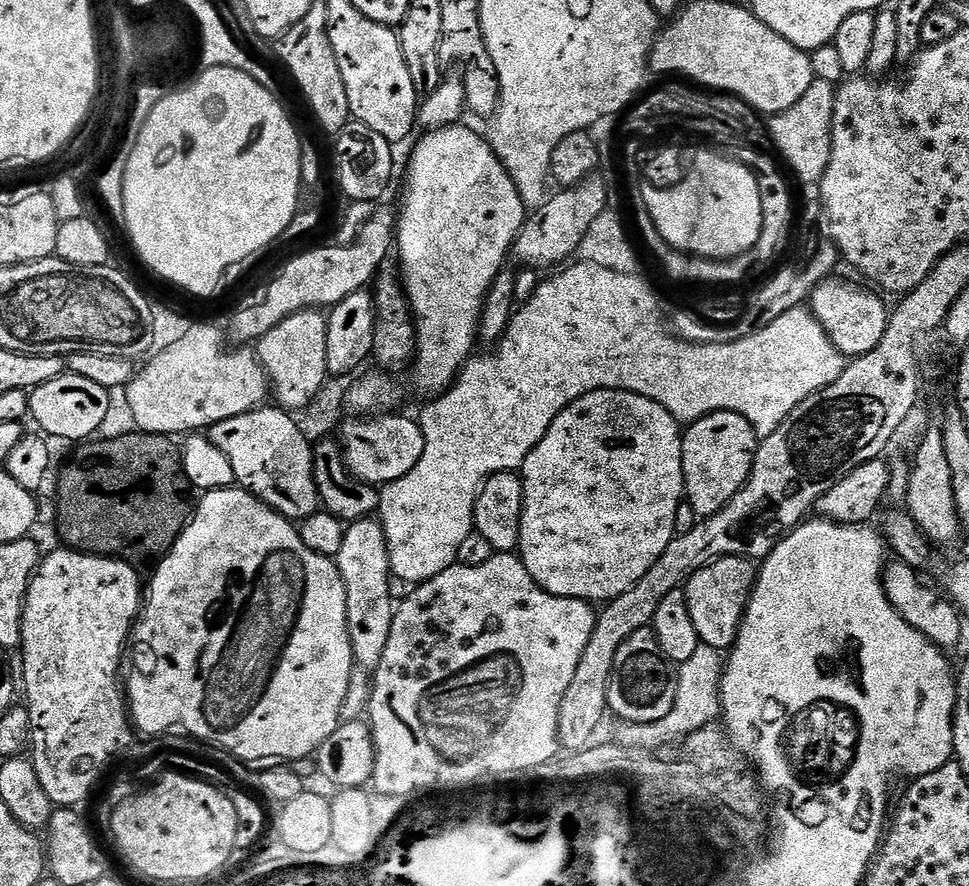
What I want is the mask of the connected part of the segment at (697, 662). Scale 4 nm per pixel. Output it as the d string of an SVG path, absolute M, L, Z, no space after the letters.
M700 643L698 648L694 650L693 657L677 667L675 700L670 714L666 714L665 718L654 723L619 725L615 731L617 743L624 746L639 746L640 748L658 750L679 743L717 719L721 715L720 680L723 665L724 660L721 651Z

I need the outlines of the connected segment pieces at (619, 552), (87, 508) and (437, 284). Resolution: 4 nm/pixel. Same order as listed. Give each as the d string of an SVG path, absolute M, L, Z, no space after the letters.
M599 388L596 392L586 394L574 402L570 402L550 422L550 430L530 450L530 454L524 460L522 479L524 482L524 505L522 506L522 518L520 519L520 542L518 555L524 561L526 570L536 580L536 583L550 594L565 596L566 598L578 598L589 602L607 602L618 598L618 594L626 594L630 586L634 586L662 558L662 550L670 546L675 532L675 519L678 506L685 499L684 471L682 470L682 428L678 421L665 410L658 402L650 398L642 398L642 394L623 392L613 388Z
M129 430L120 437L111 437L109 440L101 438L93 439L91 442L84 442L71 453L66 466L61 467L58 472L58 483L54 489L56 499L56 523L55 531L60 531L60 536L67 547L77 552L87 552L93 556L110 556L118 560L126 560L133 566L140 566L143 560L155 561L168 555L176 544L176 540L184 533L184 528L192 518L194 511L194 500L188 497L190 485L184 473L184 464L180 461L181 449L177 441L171 436L159 436L153 432L141 432Z
M463 123L449 124L428 131L416 144L412 157L408 160L408 177L404 180L404 201L400 204L400 220L394 224L394 248L400 251L400 268L404 293L408 296L408 305L412 308L412 318L416 321L416 354L414 357L414 369L416 368L416 388L420 392L432 392L431 394L443 394L456 383L461 368L473 355L472 347L478 344L478 329L480 326L480 315L484 309L484 297L487 296L492 284L505 267L504 259L509 259L512 251L512 243L516 236L524 229L526 209L522 198L518 194L515 182L510 174L502 166L502 162L496 156L492 145L488 143L483 135L480 136L472 128L464 128Z

